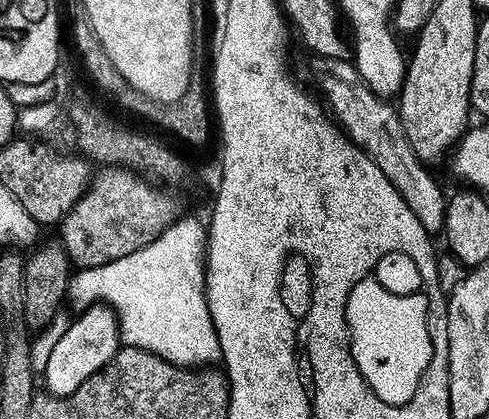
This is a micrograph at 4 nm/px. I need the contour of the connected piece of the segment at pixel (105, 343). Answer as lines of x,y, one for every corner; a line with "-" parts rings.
89,305
79,312
80,315
69,322
66,333
62,333
62,337
58,337
58,341
54,345
54,349
50,349
50,357
46,361
46,365
42,368
42,383
46,386
47,394
59,395
67,397
70,393
74,393
74,389
78,389
78,385
82,385
82,381
86,381
86,377
93,375
98,369
102,369
114,357
114,353
120,350
122,340
120,338
120,324
116,321
116,312
107,305

